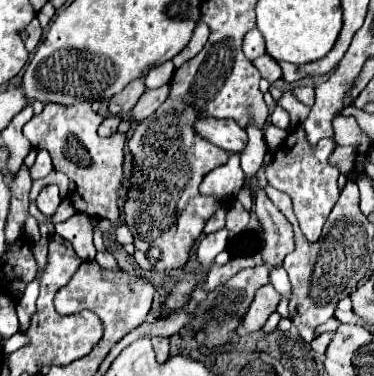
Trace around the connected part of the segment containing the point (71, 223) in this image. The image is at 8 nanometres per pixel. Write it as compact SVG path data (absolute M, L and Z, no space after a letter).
M76 212L72 218L58 224L56 234L70 240L74 244L76 254L82 260L94 260L96 248L94 248L94 242L92 242L92 230L94 230L94 226L92 226L90 216Z

